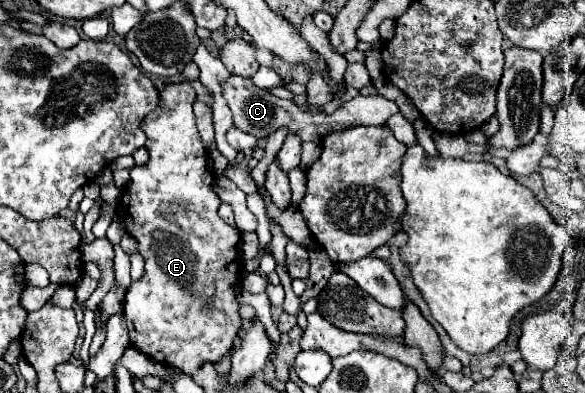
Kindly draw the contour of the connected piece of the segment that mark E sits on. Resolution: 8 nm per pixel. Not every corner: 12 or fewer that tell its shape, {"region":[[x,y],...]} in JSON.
{"region":[[193,86],[141,122],[117,214],[133,348],[195,374],[243,326]]}

